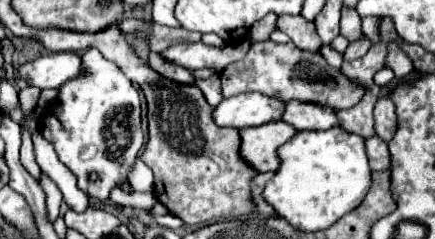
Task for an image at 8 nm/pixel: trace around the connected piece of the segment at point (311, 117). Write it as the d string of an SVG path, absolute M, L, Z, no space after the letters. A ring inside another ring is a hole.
M288 101L286 103L286 113L282 115L284 121L294 125L298 131L304 129L330 129L338 127L338 115L334 109L326 109L322 105L310 105L302 101Z

